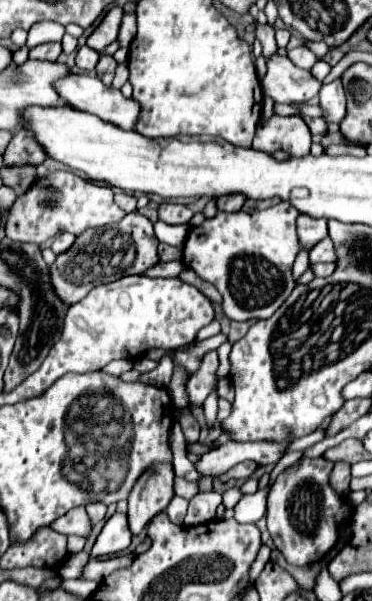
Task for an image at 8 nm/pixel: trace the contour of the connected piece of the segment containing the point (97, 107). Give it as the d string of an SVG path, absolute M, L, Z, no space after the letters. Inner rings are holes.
M67 73L57 81L55 89L67 105L93 113L103 121L113 121L121 129L133 129L139 117L139 107L133 99L125 99L119 89L103 85L93 75Z

